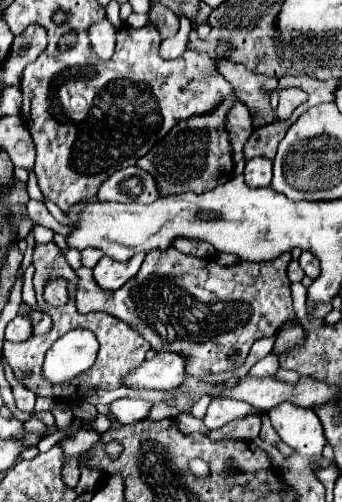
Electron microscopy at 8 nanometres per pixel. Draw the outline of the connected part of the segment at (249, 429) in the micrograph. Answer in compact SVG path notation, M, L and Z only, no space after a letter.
M252 411L248 417L236 419L228 425L224 425L222 429L210 431L210 439L218 441L218 439L254 439L260 433L262 427L262 419L260 419L260 411Z

